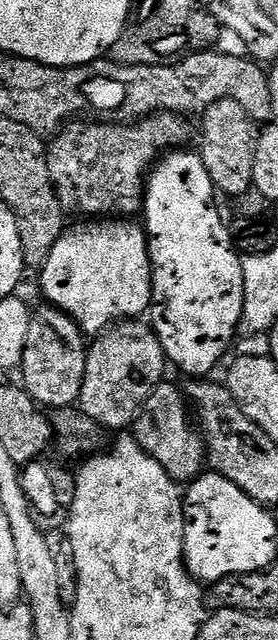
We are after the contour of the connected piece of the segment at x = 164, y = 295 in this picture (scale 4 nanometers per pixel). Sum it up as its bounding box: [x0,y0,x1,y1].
[142,152,244,376]

